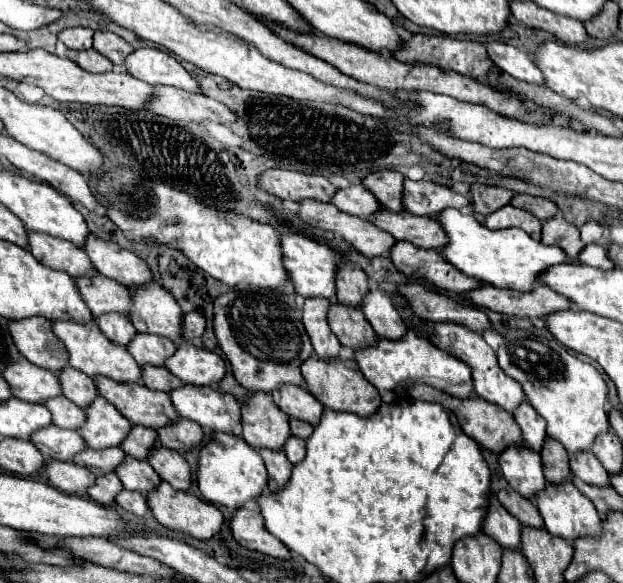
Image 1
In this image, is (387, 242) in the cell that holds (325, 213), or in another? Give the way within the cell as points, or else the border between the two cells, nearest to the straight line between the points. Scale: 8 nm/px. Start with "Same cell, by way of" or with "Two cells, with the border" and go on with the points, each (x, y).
Same cell, by way of (364, 234)

